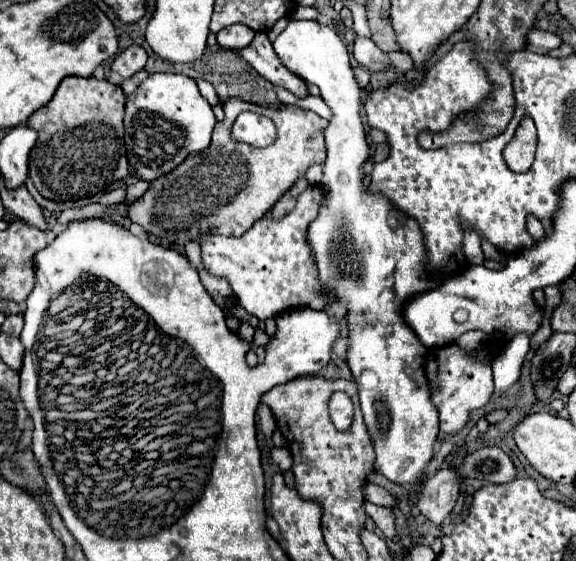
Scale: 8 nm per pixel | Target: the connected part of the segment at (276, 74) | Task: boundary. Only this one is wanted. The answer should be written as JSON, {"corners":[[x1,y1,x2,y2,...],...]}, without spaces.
{"corners":[[258,32,254,42,250,44,250,48,244,48,238,52,260,76,264,76,266,80,270,80,276,86,286,88,288,92,292,92,298,98,308,96,308,88,306,82,300,80,298,76,294,76,288,68,282,68,282,62,278,60,278,56,274,56,274,48,266,36,266,32]]}

